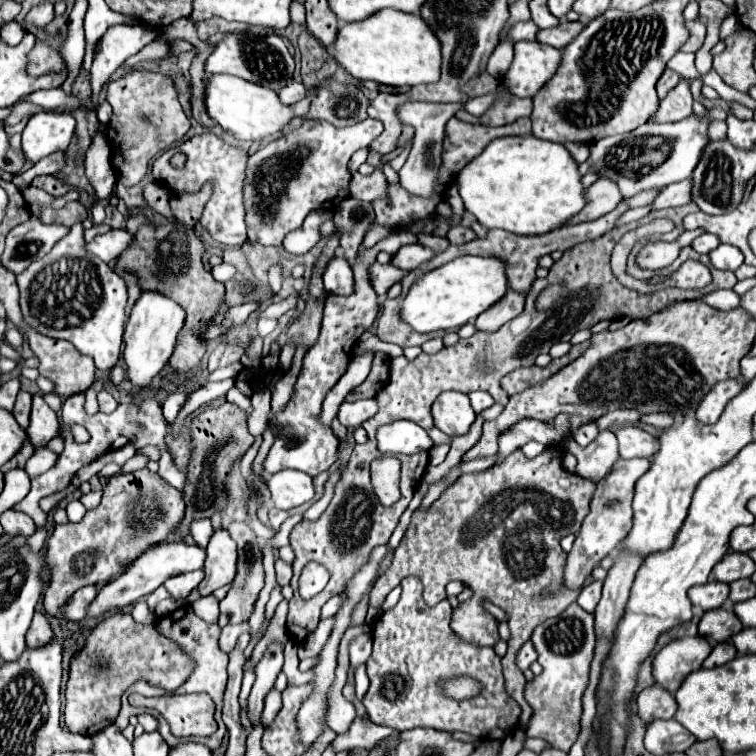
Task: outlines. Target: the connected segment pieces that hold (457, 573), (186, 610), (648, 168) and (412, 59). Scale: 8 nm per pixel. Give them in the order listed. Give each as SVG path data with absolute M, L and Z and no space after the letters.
M560 445L546 447L538 457L530 459L520 449L508 455L500 465L494 465L484 471L466 473L454 485L450 485L436 503L432 503L426 511L414 513L412 523L396 547L392 555L390 567L384 575L376 581L374 591L370 593L370 607L381 609L386 601L386 595L398 586L408 575L416 575L424 585L424 601L428 605L436 605L444 599L444 589L448 581L460 579L474 591L474 601L490 599L494 605L502 607L508 615L510 625L510 639L508 651L504 655L504 677L506 677L506 691L508 695L520 705L520 723L522 727L528 725L532 715L530 705L524 701L524 685L526 677L516 667L514 657L518 649L530 639L534 627L544 623L550 617L560 615L570 603L578 599L580 589L566 589L564 585L564 567L566 567L566 553L560 547L560 539L570 533L578 533L582 519L588 513L588 503L596 489L596 483L590 479L582 479L580 475L568 473L562 465L564 449Z
M180 607L170 615L164 615L156 621L156 629L164 635L170 637L176 645L180 645L180 649L194 659L194 671L188 677L188 681L178 689L178 693L196 693L196 691L204 691L212 697L212 701L216 703L216 721L218 721L218 731L212 733L210 737L196 737L198 743L204 743L206 747L210 747L212 751L220 747L224 735L226 735L226 725L222 721L222 695L226 689L226 667L228 667L228 655L220 651L218 647L218 635L220 635L220 627L218 625L208 625L206 621L202 621L200 617L194 615L192 607Z
M690 115L676 123L644 123L630 133L604 137L590 145L590 171L598 173L600 177L610 177L610 181L618 185L622 197L634 197L648 189L664 189L670 183L678 183L692 175L696 163L700 161L702 149L708 143L706 129L706 119Z
M382 9L338 29L336 41L330 45L334 61L356 79L372 79L382 85L404 87L434 83L440 77L440 45L430 27L418 13Z

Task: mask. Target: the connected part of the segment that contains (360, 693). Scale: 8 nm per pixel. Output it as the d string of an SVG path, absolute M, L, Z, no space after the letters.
M364 665L358 667L356 671L356 697L362 701L362 697L366 695L366 689L368 689L368 675L366 675L366 669Z

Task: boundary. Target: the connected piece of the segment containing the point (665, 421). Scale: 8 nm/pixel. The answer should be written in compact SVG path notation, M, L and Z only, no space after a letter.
M650 413L650 415L642 415L640 421L650 423L650 425L654 425L654 427L660 427L660 429L666 429L666 427L672 425L674 419L672 419L670 413Z

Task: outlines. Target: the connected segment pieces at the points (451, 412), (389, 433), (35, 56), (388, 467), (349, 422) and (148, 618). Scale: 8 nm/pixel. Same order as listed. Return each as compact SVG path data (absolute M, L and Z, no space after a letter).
M460 391L440 393L440 397L432 405L432 415L434 415L434 425L450 437L464 435L476 419L468 395Z
M394 421L378 429L378 449L382 455L414 455L428 451L434 443L414 421Z
M36 39L34 49L28 53L26 71L30 77L42 77L46 73L62 73L66 63L58 55L58 51L50 45L50 39Z
M380 457L372 461L372 487L382 505L392 505L400 498L400 461L395 457Z
M366 399L366 401L354 401L348 403L344 401L338 411L338 421L344 427L360 427L366 419L370 419L376 413L376 399Z
M144 599L134 605L132 617L134 617L138 623L154 623L154 621L156 621L156 615L152 615L152 613L148 611L148 605L146 605Z

